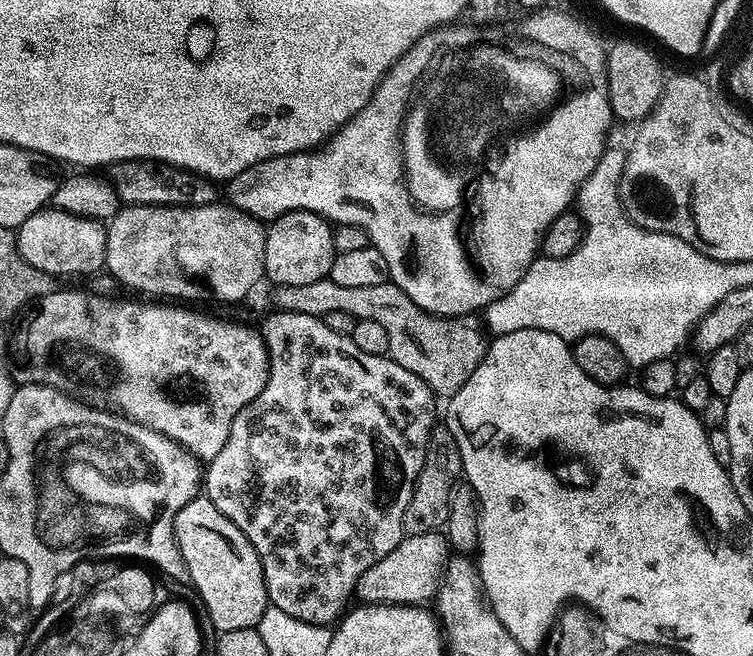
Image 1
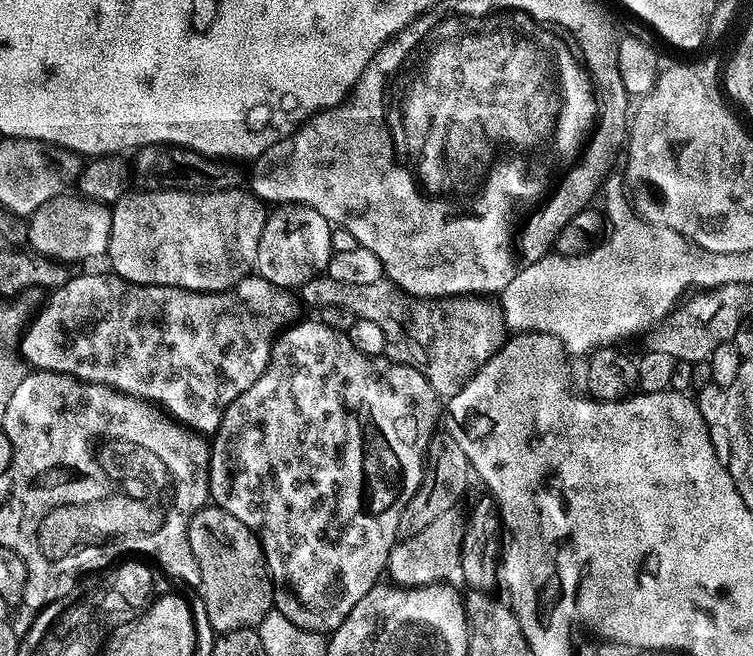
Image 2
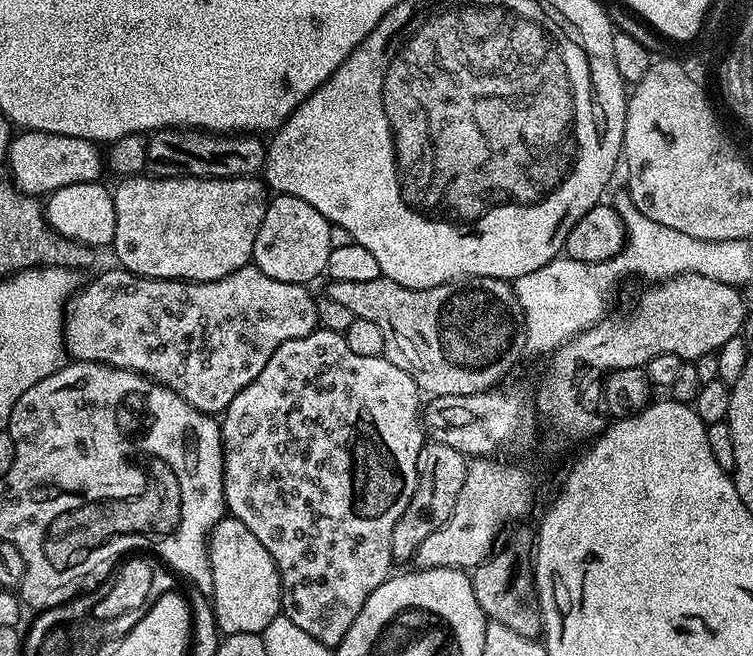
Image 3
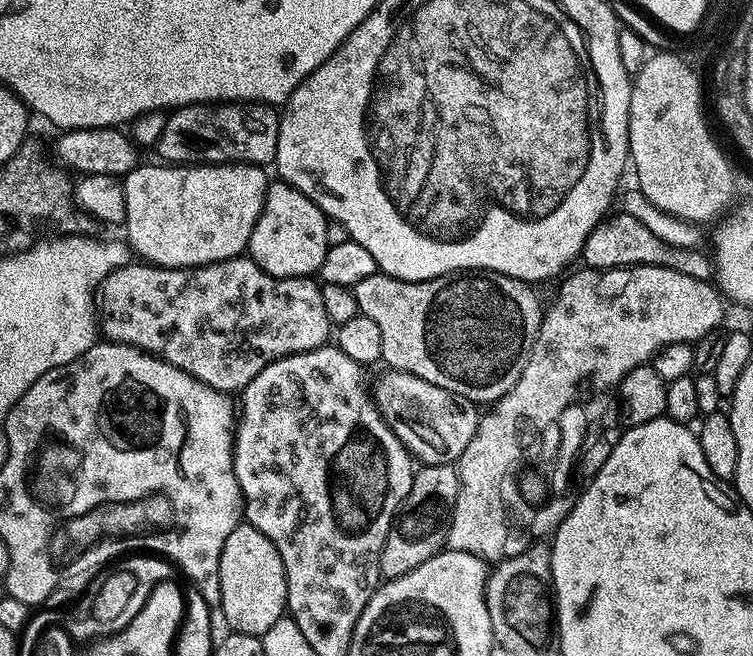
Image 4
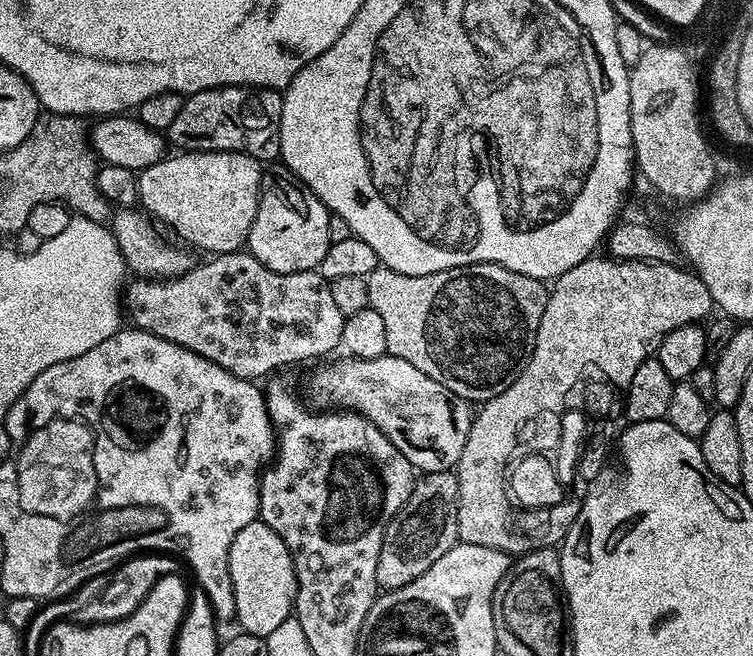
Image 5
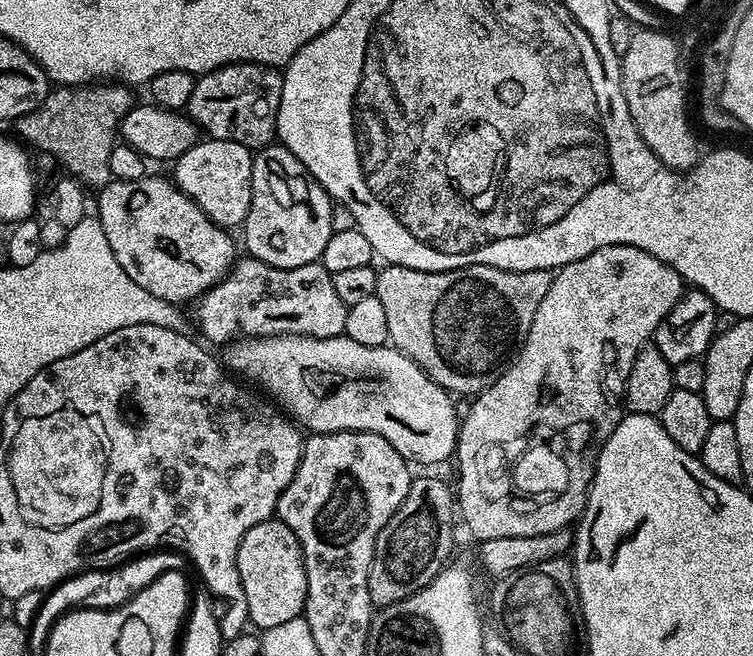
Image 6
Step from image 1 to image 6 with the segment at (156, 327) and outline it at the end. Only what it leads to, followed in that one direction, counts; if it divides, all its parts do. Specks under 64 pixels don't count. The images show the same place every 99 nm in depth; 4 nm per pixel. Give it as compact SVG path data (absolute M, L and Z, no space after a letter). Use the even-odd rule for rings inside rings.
M251 258L237 259L229 272L195 301L194 308L195 327L200 327L209 345L219 346L253 336L312 336L318 340L343 336L348 313L334 290L332 273L323 264L275 268Z

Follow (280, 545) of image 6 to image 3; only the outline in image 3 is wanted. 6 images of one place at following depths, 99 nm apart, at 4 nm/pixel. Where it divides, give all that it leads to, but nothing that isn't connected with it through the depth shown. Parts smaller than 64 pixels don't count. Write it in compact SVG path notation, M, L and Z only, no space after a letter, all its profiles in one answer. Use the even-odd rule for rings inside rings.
M225 518L217 522L208 536L208 561L212 571L210 599L216 616L216 625L224 636L263 633L275 616L282 612L280 575L274 558L246 530L242 521Z

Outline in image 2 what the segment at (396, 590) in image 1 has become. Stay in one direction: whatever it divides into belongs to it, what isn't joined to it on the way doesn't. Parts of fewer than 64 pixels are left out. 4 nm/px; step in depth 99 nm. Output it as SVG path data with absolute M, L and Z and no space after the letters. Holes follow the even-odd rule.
M455 511L442 514L435 522L430 522L430 526L422 530L422 534L403 537L392 547L386 576L393 585L401 588L423 588L427 584L443 584L461 579L463 572L460 565L460 547L463 521L456 515Z

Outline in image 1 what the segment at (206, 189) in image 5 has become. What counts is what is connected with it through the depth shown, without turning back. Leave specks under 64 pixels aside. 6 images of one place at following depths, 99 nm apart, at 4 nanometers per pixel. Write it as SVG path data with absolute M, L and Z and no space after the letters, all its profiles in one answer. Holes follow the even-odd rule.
M227 202L193 208L130 204L121 207L120 213L107 221L106 227L108 237L104 263L107 271L112 271L111 279L121 280L126 287L145 292L148 298L180 296L195 276L201 276L218 299L240 300L264 276L265 225Z

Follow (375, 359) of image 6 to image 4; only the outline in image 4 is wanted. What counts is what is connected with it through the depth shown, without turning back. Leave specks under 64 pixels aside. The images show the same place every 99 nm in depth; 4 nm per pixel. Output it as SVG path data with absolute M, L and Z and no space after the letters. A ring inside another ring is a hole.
M395 370L385 373L380 392L378 388L378 398L384 420L392 427L392 432L417 461L424 464L447 464L455 461L476 434L477 405L450 390L430 386L430 382L414 374Z

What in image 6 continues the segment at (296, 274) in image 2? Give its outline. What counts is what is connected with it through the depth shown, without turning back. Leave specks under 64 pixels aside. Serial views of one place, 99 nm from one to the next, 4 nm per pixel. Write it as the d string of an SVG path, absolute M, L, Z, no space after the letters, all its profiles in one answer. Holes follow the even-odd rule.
M279 142L261 148L252 157L250 210L242 225L247 255L275 268L297 268L317 263L330 242L333 199Z

